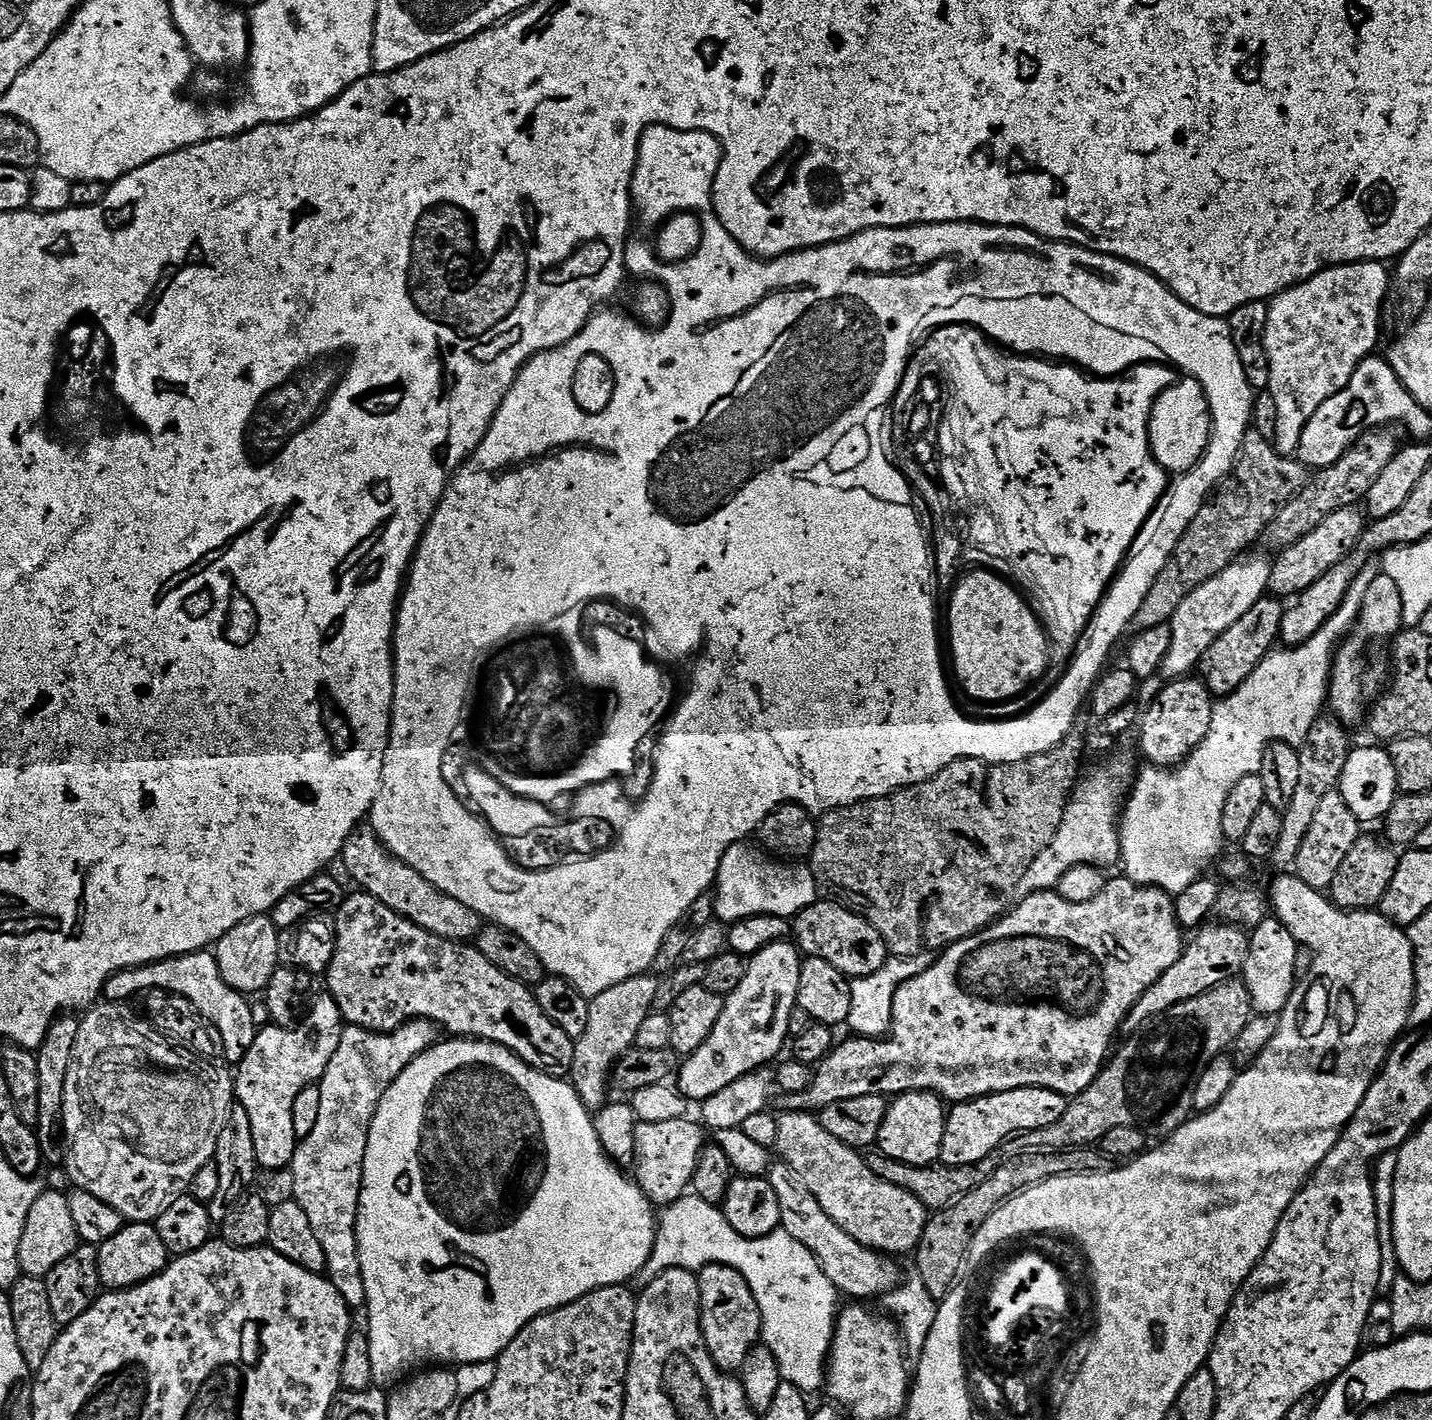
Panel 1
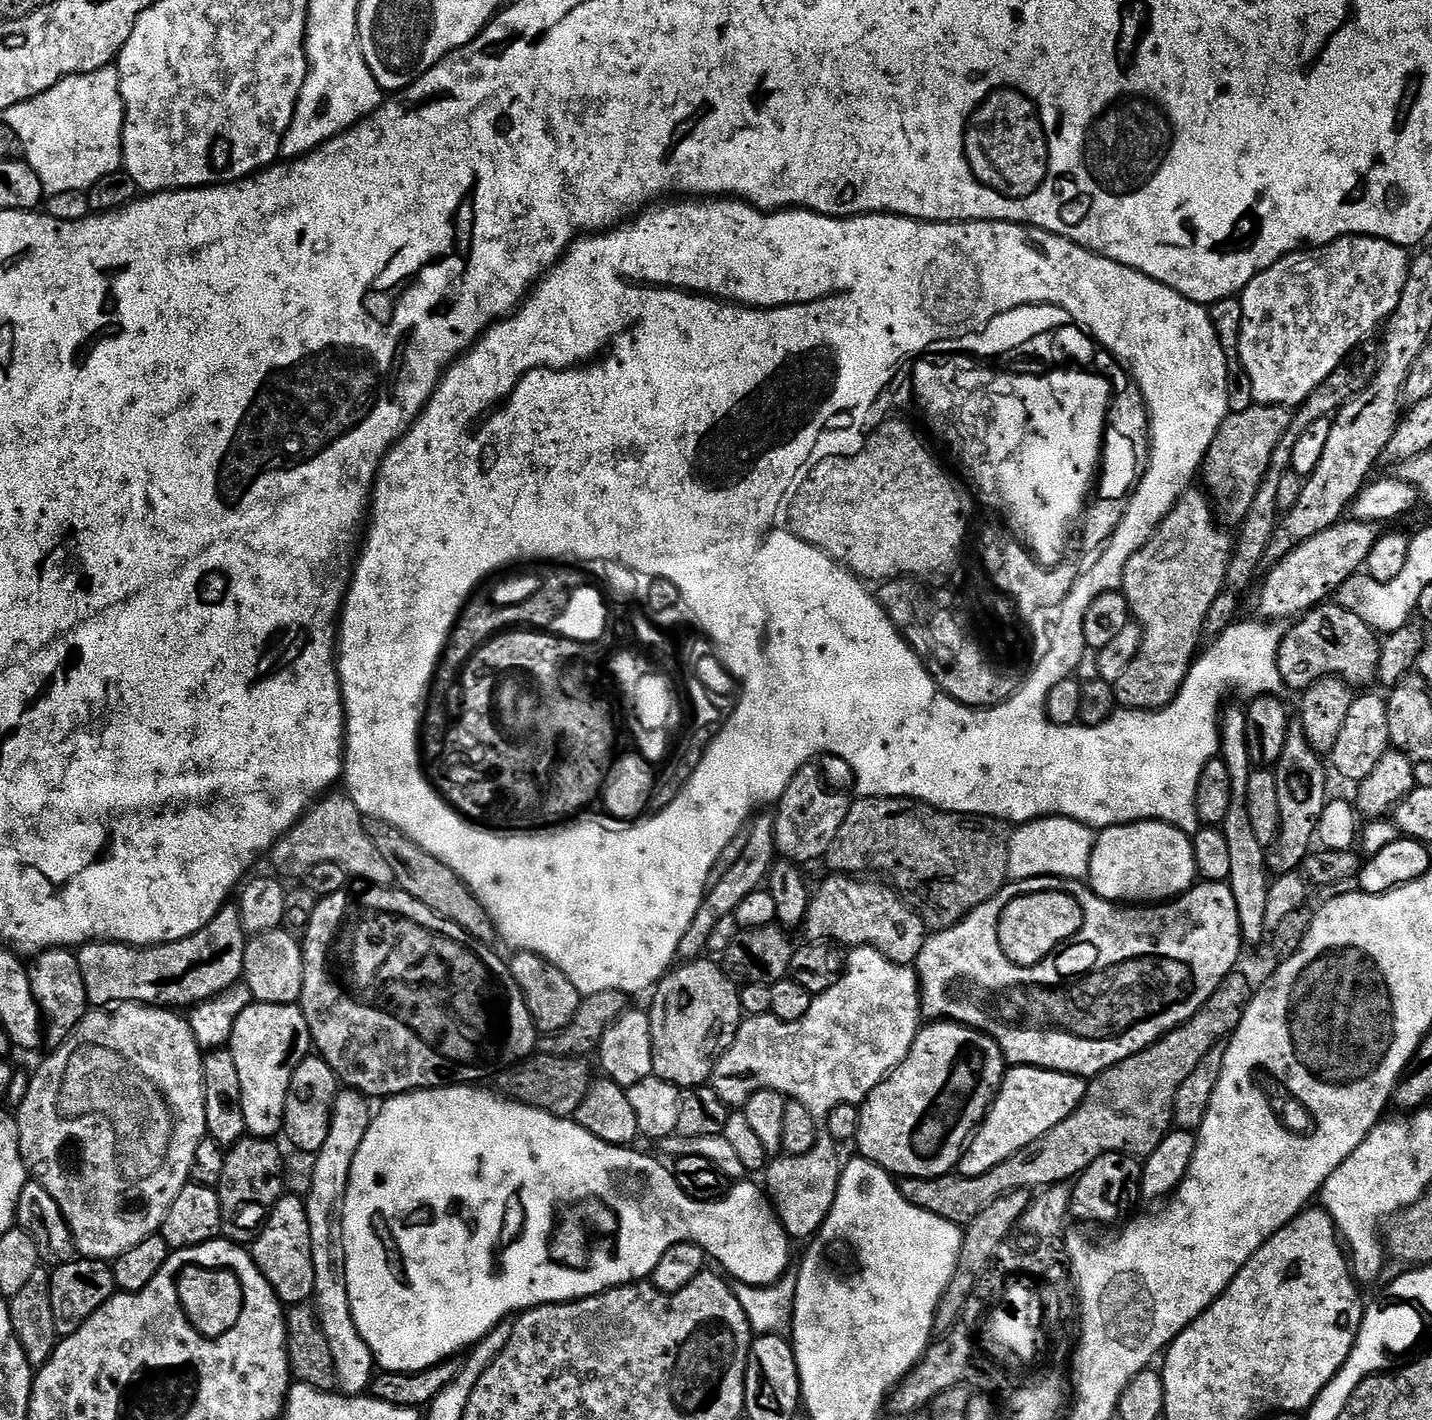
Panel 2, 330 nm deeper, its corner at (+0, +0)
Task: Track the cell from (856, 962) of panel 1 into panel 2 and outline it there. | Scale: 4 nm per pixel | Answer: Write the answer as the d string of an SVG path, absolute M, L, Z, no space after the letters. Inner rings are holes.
M828 874L828 877L820 884L820 889L815 889L812 892L812 901L808 907L808 913L804 916L804 923L802 925L803 931L808 931L807 939L812 942L835 942L837 945L845 946L863 946L865 948L876 948L888 960L893 960L896 964L911 965L918 958L918 954L922 950L924 941L926 939L926 925L924 919L920 916L919 911L901 893L897 892L895 888L889 886L884 882L877 882L872 878L857 878L852 874Z

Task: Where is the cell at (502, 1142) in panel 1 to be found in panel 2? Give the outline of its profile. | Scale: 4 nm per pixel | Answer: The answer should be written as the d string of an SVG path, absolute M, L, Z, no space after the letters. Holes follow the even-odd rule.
M476 1087L421 1088L418 1092L387 1097L381 1103L384 1105L380 1113L377 1116L375 1113L364 1128L364 1137L359 1140L358 1150L352 1156L352 1165L347 1172L348 1189L342 1205L344 1213L340 1219L346 1258L346 1286L354 1326L362 1342L370 1346L372 1359L383 1371L424 1372L460 1354L456 1352L463 1353L471 1349L513 1314L527 1312L529 1308L543 1304L567 1304L569 1300L596 1296L608 1288L647 1281L658 1262L662 1262L662 1254L666 1254L666 1250L675 1244L697 1244L725 1268L723 1271L733 1281L741 1284L775 1284L789 1271L790 1237L759 1183L736 1182L729 1187L727 1196L719 1200L695 1200L680 1189L675 1175L669 1169L667 1172L654 1157L632 1152L636 1150L628 1146L602 1142L576 1123L575 1119L551 1116L548 1112L507 1099L495 1091L483 1092Z

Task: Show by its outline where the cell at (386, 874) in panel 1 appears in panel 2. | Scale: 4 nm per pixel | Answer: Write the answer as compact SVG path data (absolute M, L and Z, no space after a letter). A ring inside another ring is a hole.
M328 794L316 801L302 819L283 836L272 848L270 859L272 864L281 872L279 875L307 877L318 862L338 862L345 868L349 877L368 880L372 886L395 885L394 870L386 863L386 858L378 854L378 846L364 829L365 817L361 816L358 806L354 806L351 796Z

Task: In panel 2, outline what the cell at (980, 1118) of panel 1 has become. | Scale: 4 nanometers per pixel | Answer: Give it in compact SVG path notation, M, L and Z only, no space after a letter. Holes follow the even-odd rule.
M1027 1066L1009 1067L991 1108L963 1150L958 1165L959 1175L986 1174L1054 1130L1054 1126L1074 1114L1088 1093L1088 1086L1089 1081L1085 1077L1071 1076L1069 1072L1051 1072L1049 1068Z

